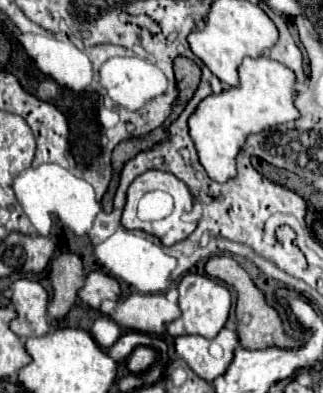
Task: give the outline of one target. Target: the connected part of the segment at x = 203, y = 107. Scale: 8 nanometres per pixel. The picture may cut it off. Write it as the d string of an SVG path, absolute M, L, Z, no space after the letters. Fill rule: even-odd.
M259 56L259 58L245 58L241 68L239 68L239 88L231 88L231 90L223 90L221 94L215 94L215 96L209 96L205 98L195 114L189 118L189 132L191 132L191 138L195 142L195 148L199 152L199 160L201 160L201 166L207 170L209 178L215 180L215 182L227 182L231 178L237 176L237 156L245 144L245 140L251 136L251 134L257 134L257 132L263 132L263 130L271 130L273 126L279 126L279 124L287 124L291 120L297 120L301 118L299 110L295 108L295 84L297 84L297 78L295 78L295 72L289 70L287 66L271 60L269 56Z

